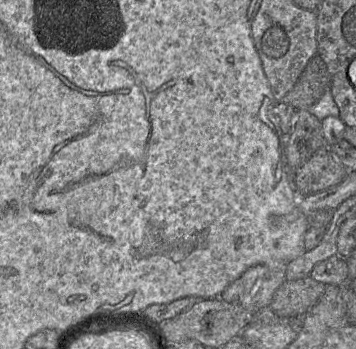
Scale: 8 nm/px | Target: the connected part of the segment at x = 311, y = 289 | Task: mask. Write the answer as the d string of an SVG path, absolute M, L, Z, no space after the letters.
M310 276L285 280L274 293L268 308L279 317L303 316L319 301L326 287Z

